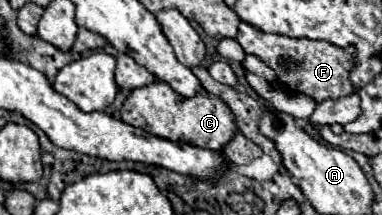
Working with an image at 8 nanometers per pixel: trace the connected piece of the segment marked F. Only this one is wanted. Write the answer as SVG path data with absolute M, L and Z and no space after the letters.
M249 23L239 25L239 35L237 41L241 43L245 53L257 55L261 61L265 61L275 73L277 81L287 85L295 93L311 95L315 101L325 101L325 99L337 99L343 95L355 93L355 87L349 79L351 71L355 69L355 47L337 47L329 41L313 41L313 39L291 39L285 35L271 35L263 33Z

